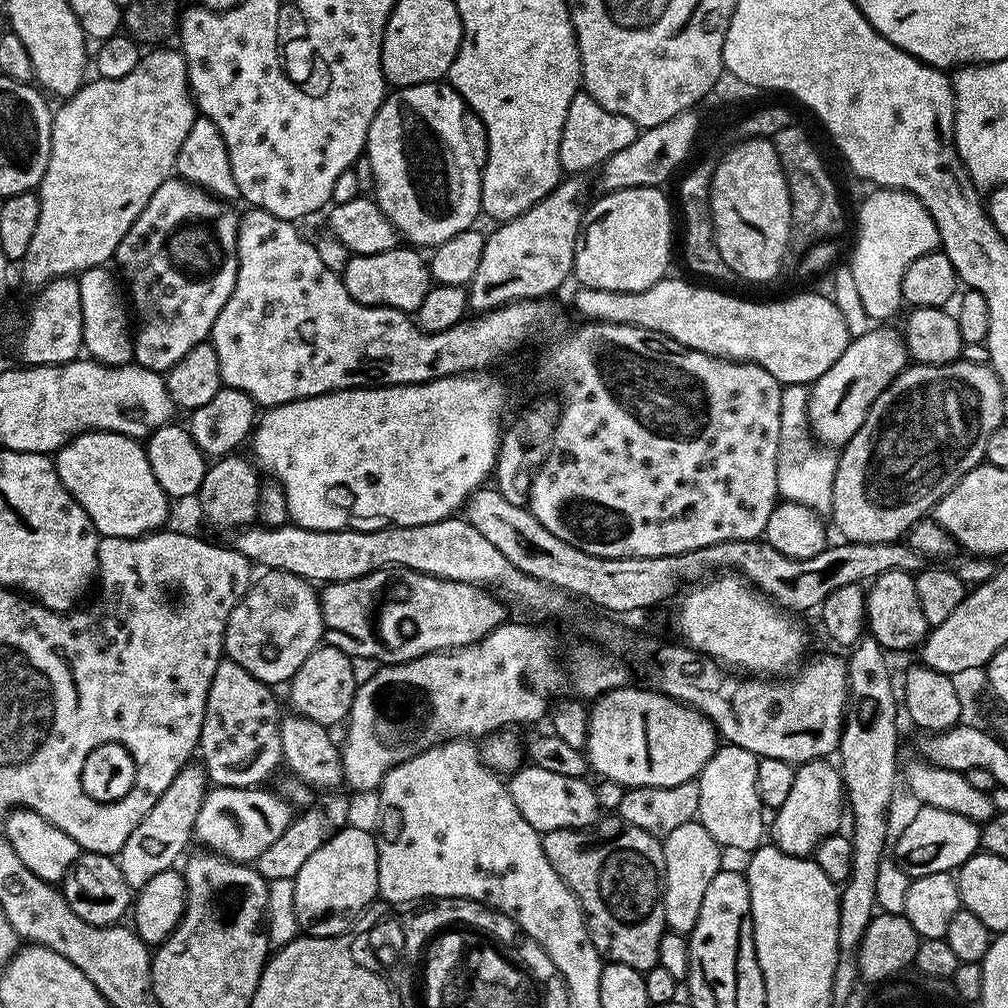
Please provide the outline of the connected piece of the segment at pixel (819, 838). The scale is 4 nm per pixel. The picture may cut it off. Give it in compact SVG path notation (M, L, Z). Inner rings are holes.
M828 758L806 762L796 768L794 786L786 802L775 809L773 820L771 817L771 843L791 856L811 857L825 838L841 831L840 815L845 815L845 812L844 779L840 777L839 767Z

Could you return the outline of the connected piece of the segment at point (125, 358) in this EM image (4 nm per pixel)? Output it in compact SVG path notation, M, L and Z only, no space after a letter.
M107 267L91 268L79 273L80 297L82 298L82 345L83 351L99 364L115 368L133 359L132 341L134 328L130 323L130 308L117 277L108 273Z

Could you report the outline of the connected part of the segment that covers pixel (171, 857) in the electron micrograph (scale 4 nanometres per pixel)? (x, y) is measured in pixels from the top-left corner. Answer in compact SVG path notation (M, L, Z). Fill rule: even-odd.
M190 762L182 766L182 770L178 770L178 778L174 778L174 782L170 782L169 788L162 793L162 798L154 802L150 814L146 814L146 818L142 818L142 822L134 826L130 838L126 838L126 846L122 846L118 853L122 878L126 878L133 890L146 886L146 882L162 874L162 870L177 867L176 859L185 855L184 847L187 846L188 839L193 839L195 819L202 810L203 798L209 784L208 772L203 763Z

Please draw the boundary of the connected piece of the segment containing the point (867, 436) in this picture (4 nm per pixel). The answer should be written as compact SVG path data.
M961 358L952 364L917 364L905 367L904 371L899 372L878 394L874 406L870 406L870 414L866 414L866 422L850 438L850 442L839 449L838 459L836 461L836 473L834 474L834 498L832 499L832 510L830 520L836 523L836 528L841 532L845 541L857 544L858 542L897 542L901 538L907 537L911 528L919 520L925 519L935 509L936 503L941 500L946 493L959 481L965 474L977 464L984 460L984 451L986 442L990 439L990 434L1002 423L1004 417L1004 392L1005 385L1000 383L996 373L992 371L987 363L975 364L972 360Z

